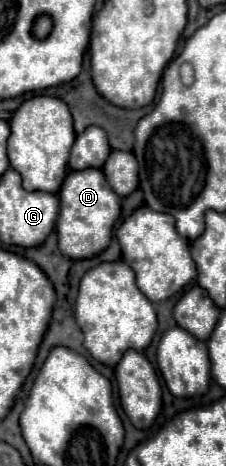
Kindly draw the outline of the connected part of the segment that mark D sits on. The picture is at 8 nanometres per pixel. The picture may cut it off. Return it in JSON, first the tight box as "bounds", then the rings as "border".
{"bounds":[56,169,120,259],"border":[[[100,169],[70,171],[64,179],[58,197],[60,197],[60,215],[56,231],[62,255],[70,259],[90,259],[104,251],[110,243],[112,227],[120,217],[120,197],[110,189],[110,185],[106,185],[102,171]]]}

